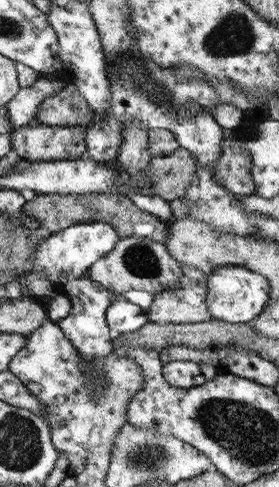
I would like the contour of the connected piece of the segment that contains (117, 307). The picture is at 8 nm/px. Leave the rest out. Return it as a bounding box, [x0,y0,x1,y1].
[106,297,150,335]

